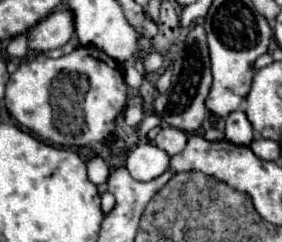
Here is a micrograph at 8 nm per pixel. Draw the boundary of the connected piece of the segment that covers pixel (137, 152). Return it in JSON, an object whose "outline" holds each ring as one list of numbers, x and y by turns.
{"outline":[[138,144,128,152,126,168,134,180,148,182,166,172,170,164,170,156,154,144]]}

